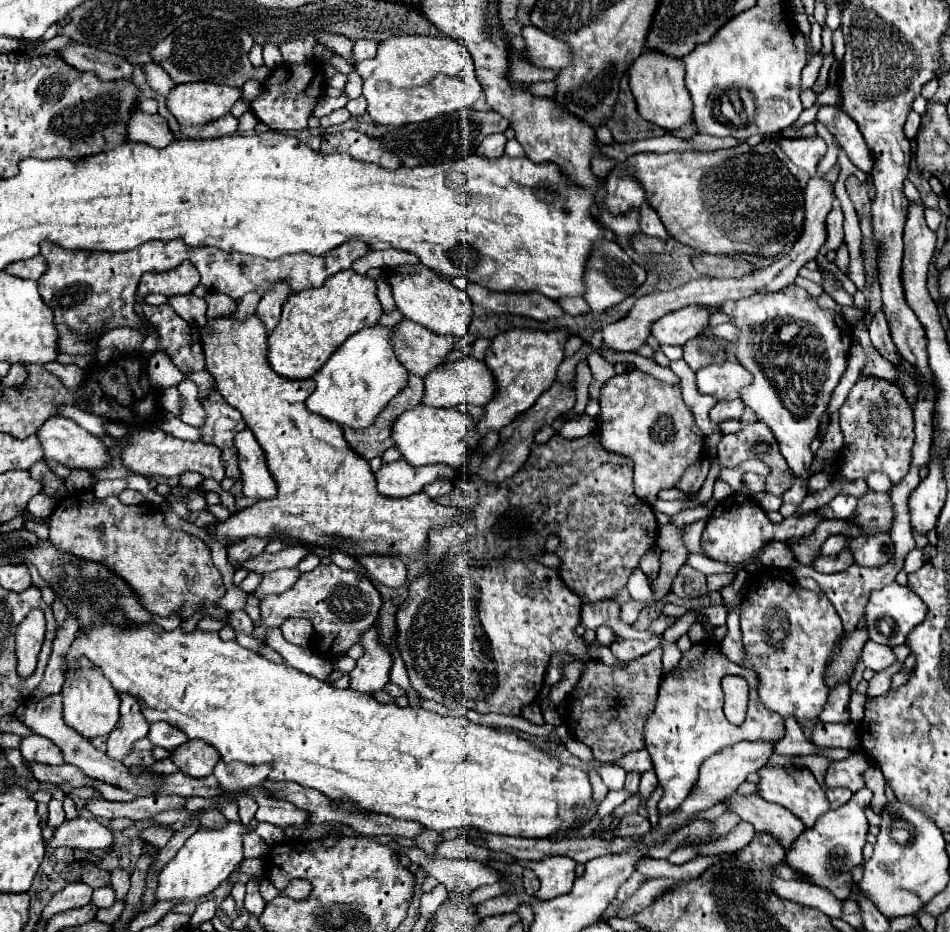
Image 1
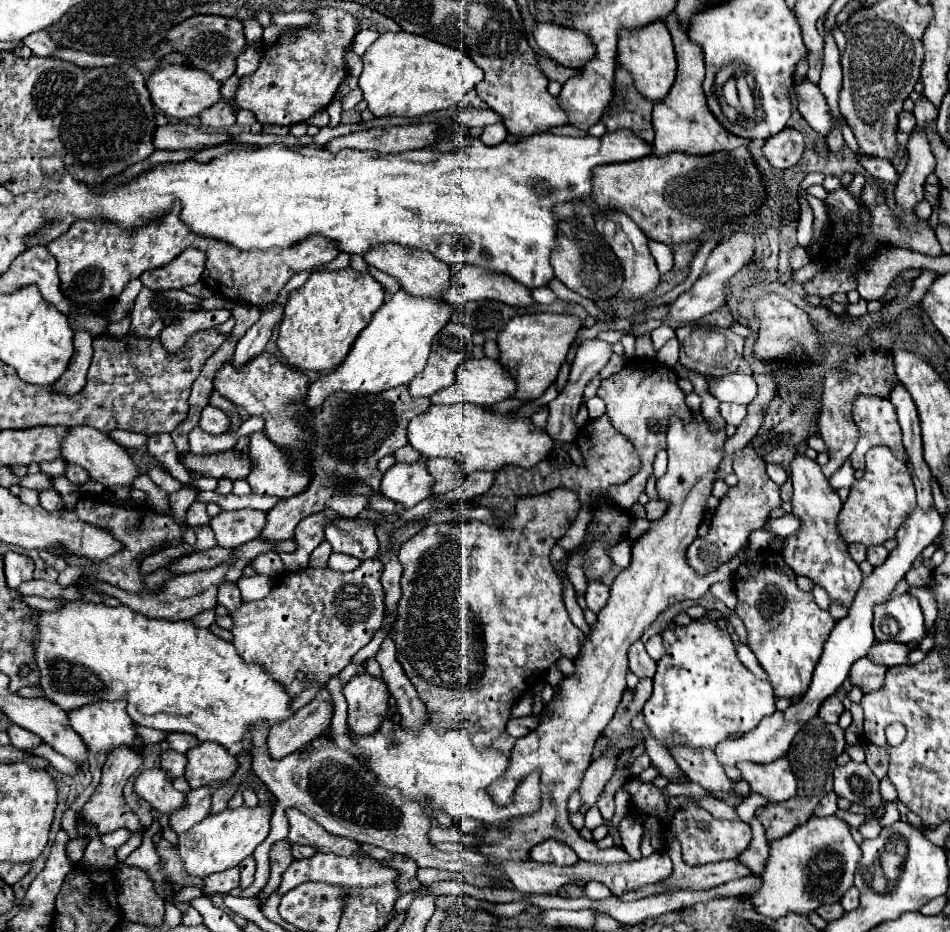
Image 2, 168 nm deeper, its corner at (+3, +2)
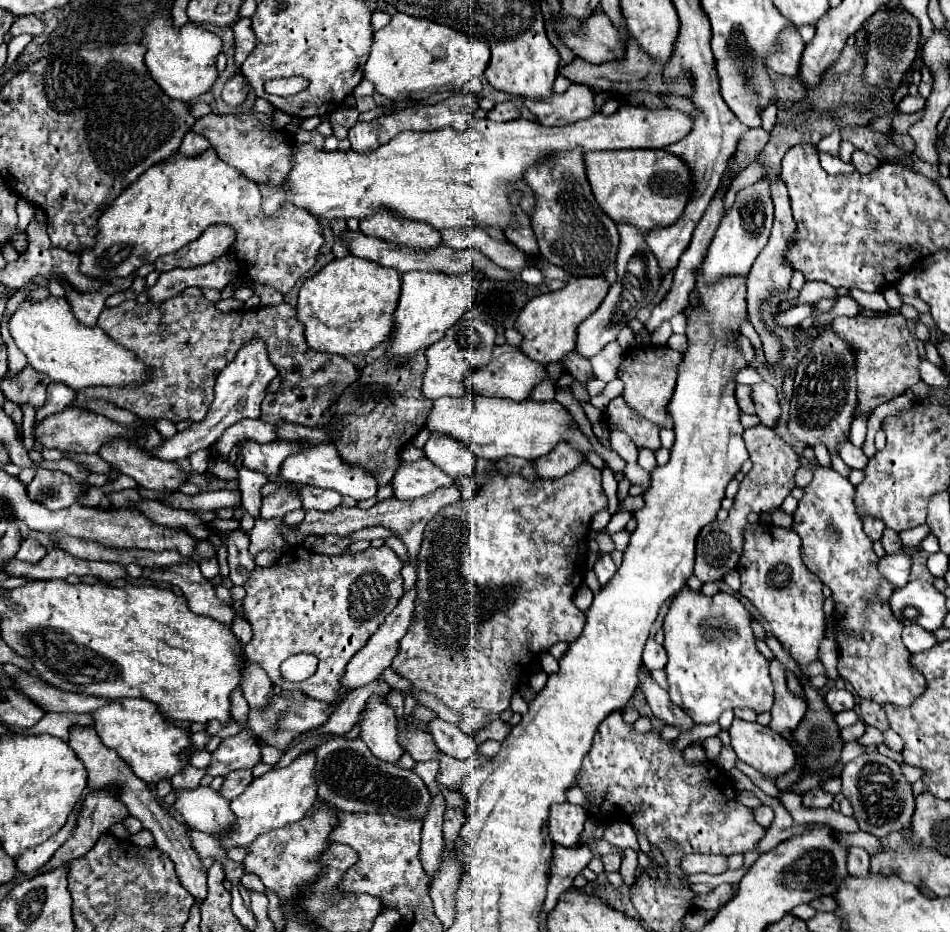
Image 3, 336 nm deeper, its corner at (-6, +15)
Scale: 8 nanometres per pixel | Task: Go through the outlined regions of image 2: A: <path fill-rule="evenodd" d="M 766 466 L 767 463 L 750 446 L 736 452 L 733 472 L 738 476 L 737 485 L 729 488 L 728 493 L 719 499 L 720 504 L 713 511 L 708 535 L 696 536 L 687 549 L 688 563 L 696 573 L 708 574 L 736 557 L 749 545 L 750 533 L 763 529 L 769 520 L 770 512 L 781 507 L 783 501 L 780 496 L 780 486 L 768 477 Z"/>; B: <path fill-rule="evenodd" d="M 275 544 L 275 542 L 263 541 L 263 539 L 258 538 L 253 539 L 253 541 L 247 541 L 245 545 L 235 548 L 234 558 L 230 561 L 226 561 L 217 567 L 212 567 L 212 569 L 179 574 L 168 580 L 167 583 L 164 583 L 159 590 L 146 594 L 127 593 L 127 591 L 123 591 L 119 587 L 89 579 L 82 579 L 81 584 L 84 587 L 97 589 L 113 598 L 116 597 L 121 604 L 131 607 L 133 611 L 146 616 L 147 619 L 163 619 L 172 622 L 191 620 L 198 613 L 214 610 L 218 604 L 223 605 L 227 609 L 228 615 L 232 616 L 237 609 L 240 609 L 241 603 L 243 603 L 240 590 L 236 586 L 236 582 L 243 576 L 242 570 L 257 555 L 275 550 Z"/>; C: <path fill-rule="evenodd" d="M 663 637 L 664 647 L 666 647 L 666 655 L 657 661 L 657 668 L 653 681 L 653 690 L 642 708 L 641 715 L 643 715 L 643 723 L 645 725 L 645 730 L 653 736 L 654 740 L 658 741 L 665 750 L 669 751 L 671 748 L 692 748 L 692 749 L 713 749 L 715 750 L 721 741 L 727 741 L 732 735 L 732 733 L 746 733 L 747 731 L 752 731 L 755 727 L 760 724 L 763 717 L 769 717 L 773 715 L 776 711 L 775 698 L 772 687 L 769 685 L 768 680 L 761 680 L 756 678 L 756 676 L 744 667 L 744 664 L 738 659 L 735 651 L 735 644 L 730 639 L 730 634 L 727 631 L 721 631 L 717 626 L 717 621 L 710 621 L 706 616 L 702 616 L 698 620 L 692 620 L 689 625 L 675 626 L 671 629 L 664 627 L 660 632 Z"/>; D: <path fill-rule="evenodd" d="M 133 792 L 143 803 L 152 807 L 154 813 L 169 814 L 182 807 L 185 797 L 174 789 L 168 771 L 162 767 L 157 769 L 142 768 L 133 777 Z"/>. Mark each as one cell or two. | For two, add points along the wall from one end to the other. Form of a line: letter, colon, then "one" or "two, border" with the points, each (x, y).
A: one
B: two, border (235, 583), (224, 582), (217, 588), (216, 599), (218, 603)
C: one
D: one

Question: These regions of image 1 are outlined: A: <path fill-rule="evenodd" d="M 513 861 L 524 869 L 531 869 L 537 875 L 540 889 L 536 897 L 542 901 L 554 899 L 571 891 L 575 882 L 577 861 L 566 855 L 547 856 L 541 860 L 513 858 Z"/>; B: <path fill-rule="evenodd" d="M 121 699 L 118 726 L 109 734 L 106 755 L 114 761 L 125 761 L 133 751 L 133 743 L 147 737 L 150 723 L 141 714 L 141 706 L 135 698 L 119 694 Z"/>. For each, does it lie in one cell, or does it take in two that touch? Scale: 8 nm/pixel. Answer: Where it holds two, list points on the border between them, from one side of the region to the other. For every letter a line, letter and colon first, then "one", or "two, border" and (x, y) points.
A: one
B: one

